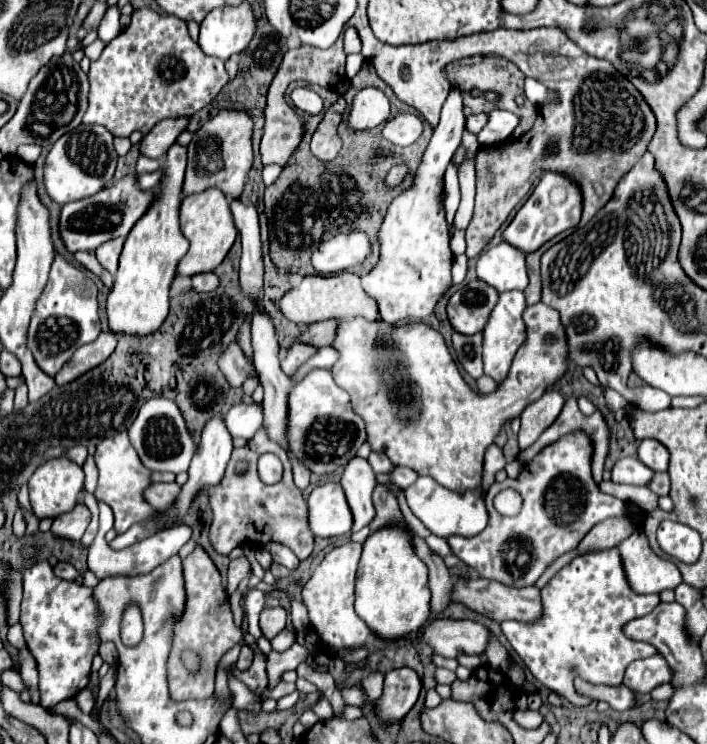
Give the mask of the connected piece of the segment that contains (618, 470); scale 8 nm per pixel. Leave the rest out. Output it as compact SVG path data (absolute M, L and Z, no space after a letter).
M621 458L611 470L611 480L619 484L637 484L645 486L653 478L653 472L645 468L637 458Z

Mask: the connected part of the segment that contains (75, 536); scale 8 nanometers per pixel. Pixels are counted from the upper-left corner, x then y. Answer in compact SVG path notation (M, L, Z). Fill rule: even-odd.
M77 504L71 512L67 512L65 516L57 516L57 520L53 520L51 532L57 538L65 538L65 540L73 540L79 542L85 528L91 522L91 512L85 504Z

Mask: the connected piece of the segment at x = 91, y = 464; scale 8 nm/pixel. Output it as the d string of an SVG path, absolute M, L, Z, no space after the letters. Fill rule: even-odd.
M91 456L87 458L83 470L85 470L85 490L89 494L95 494L95 488L97 488L97 466L95 466L95 460Z

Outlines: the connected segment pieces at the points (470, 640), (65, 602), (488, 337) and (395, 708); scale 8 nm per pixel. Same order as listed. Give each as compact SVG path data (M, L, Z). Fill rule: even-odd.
M435 620L431 624L427 622L417 636L433 646L437 654L459 658L461 654L485 654L491 632L483 624L471 620Z
M39 560L25 570L21 624L27 648L39 668L41 706L55 706L61 700L73 698L89 684L91 662L101 644L97 634L99 616L93 588L57 578L47 560Z
M519 290L513 292L505 292L499 296L497 306L493 308L487 326L483 330L483 372L485 376L493 378L497 384L501 384L509 372L511 360L517 352L517 348L525 342L527 334L525 334L525 322L523 322L523 310L525 310L525 296Z
M399 668L385 674L385 690L377 704L383 724L395 724L415 706L421 692L421 676L413 668Z

